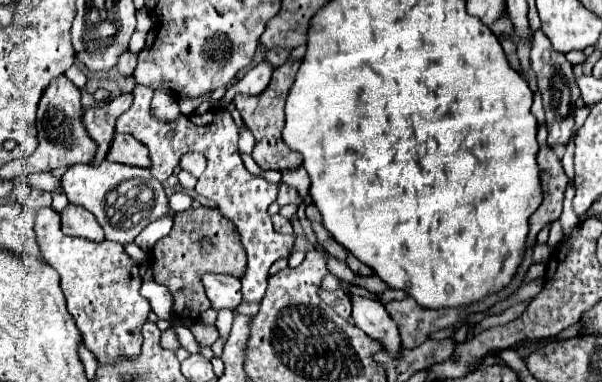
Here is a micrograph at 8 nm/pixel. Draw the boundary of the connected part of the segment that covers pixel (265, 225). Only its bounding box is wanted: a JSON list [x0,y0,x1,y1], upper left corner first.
[116,84,294,301]

